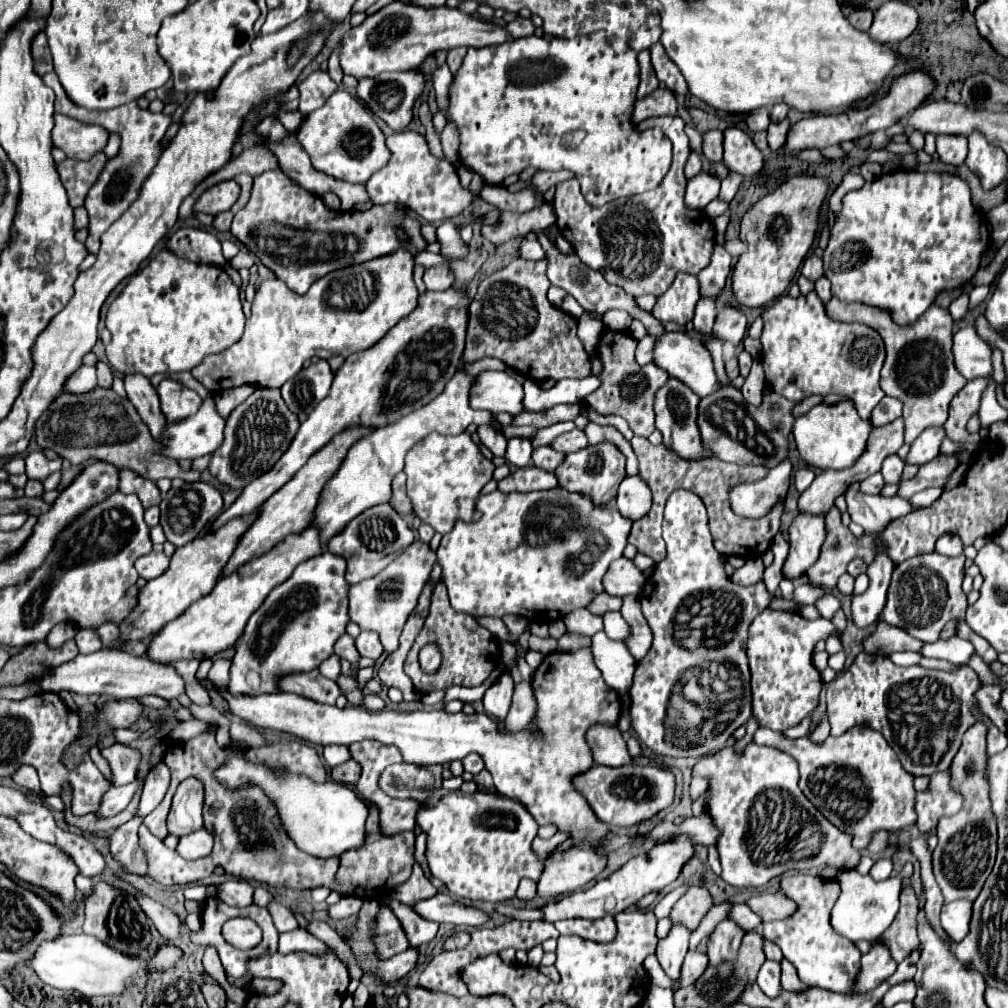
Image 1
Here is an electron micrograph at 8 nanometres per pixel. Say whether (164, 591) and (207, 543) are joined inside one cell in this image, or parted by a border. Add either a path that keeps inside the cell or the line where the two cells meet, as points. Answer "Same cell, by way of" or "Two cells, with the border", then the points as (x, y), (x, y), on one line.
Same cell, by way of (168, 591)

